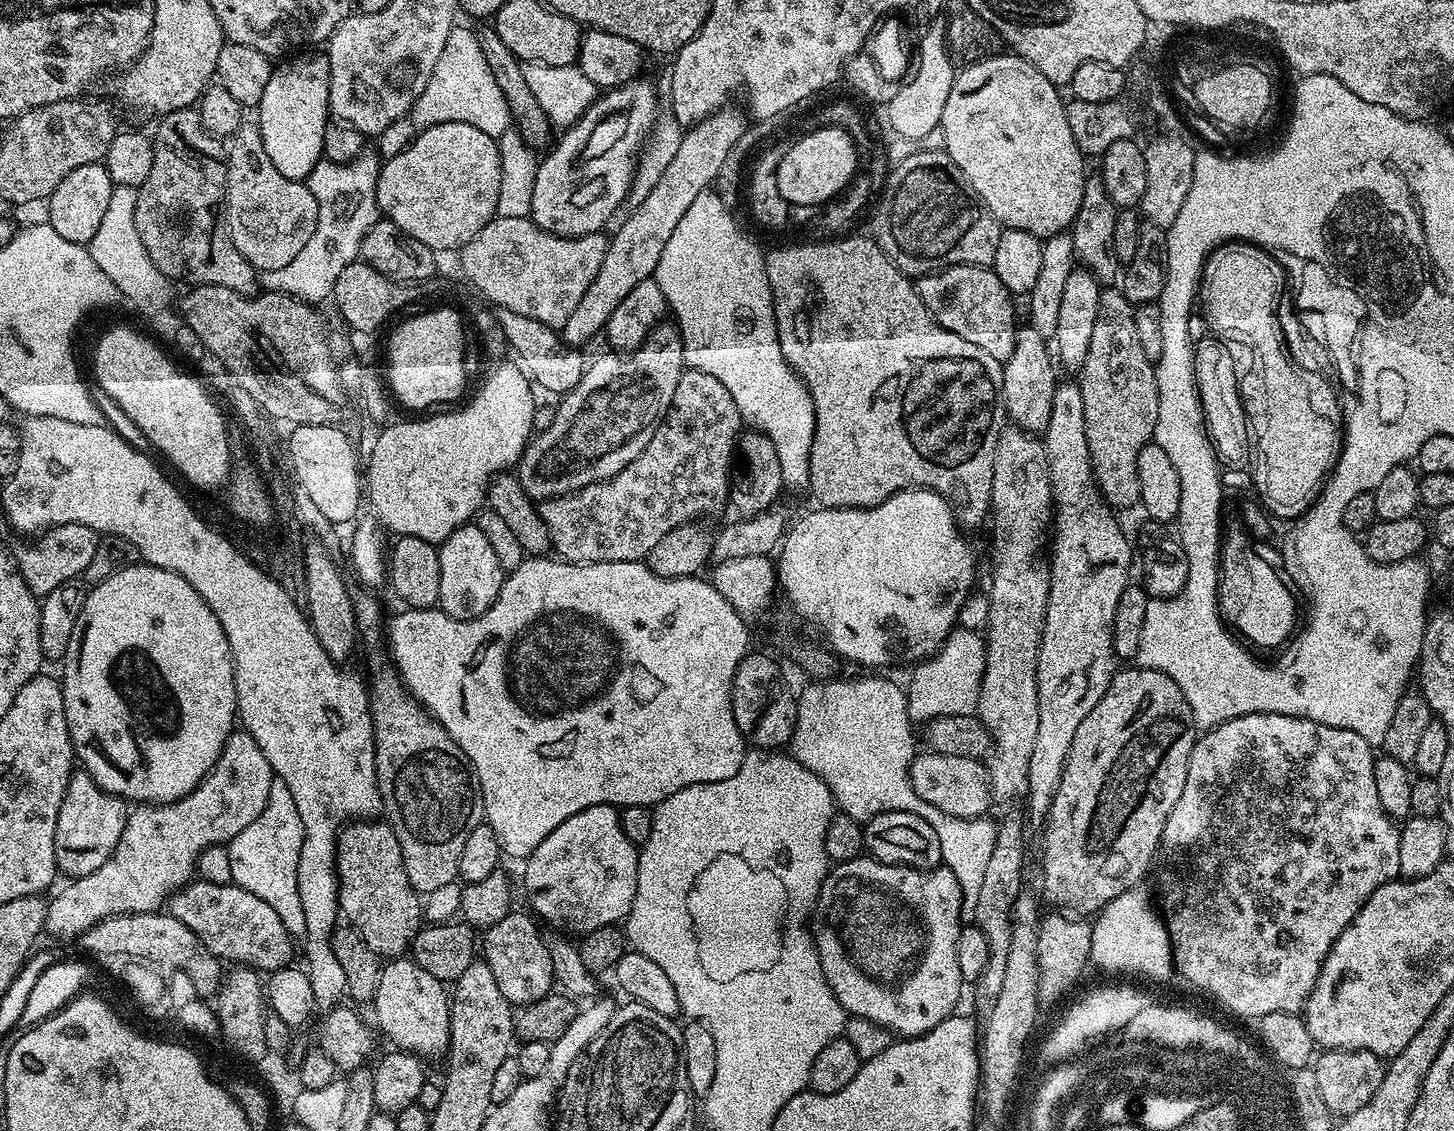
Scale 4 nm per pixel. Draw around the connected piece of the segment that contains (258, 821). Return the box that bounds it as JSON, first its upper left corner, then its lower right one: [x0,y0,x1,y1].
[226,779,306,938]

